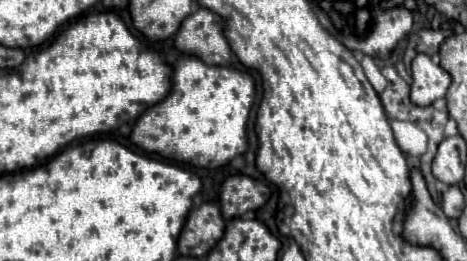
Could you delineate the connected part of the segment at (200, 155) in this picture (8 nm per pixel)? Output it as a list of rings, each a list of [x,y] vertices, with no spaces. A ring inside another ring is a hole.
[[[196,56],[174,64],[174,88],[162,104],[148,108],[136,122],[130,140],[146,150],[174,162],[186,162],[198,168],[222,168],[234,156],[248,148],[246,124],[254,104],[254,78],[248,72],[208,66]]]

